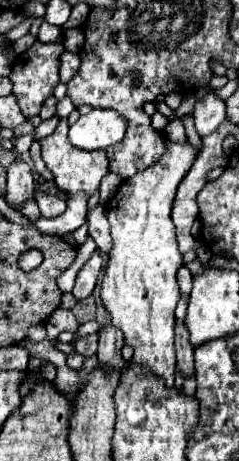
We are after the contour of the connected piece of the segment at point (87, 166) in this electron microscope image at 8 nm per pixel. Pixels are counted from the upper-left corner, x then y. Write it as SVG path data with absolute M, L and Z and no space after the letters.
M60 118L60 124L56 128L54 134L50 134L48 138L42 138L40 140L40 146L42 146L42 158L46 162L46 166L50 168L50 172L54 174L54 182L58 186L58 190L62 190L68 198L78 194L78 192L86 192L88 196L92 196L94 192L100 190L100 182L102 178L110 172L110 160L106 156L106 152L100 152L100 150L80 150L80 148L74 148L68 138L66 138L66 132L68 132L68 120L66 118Z

